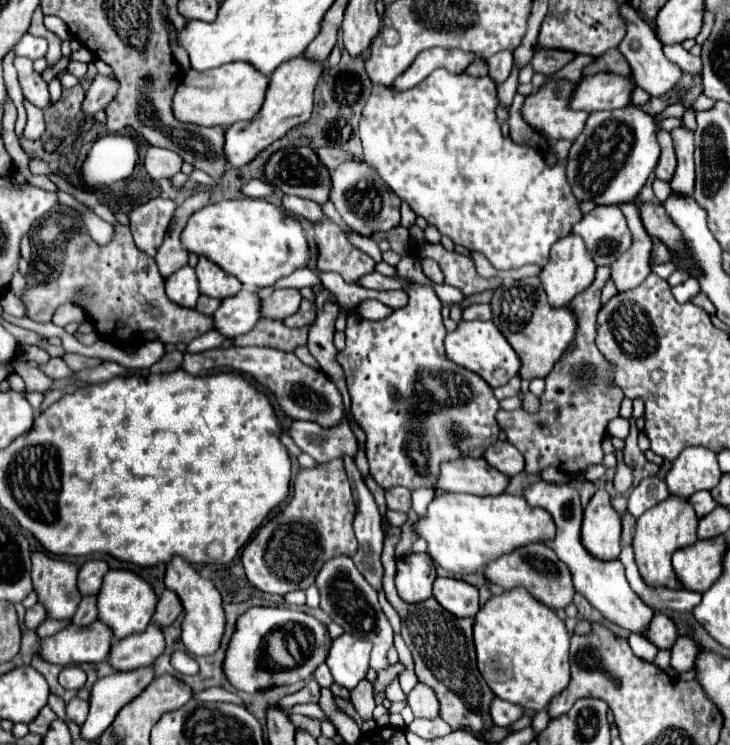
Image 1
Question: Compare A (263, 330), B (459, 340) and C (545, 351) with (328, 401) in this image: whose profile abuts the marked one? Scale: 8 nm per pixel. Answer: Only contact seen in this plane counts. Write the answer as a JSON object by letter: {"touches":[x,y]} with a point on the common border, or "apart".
{"A":{"touches":[262,346]},"B":"apart","C":"apart"}

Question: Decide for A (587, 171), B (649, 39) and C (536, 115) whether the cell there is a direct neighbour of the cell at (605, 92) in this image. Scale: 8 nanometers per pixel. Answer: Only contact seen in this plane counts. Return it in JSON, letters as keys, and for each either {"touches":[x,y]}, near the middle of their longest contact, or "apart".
{"A":{"touches":[611,109]},"B":{"touches":[633,80]},"C":{"touches":[572,99]}}

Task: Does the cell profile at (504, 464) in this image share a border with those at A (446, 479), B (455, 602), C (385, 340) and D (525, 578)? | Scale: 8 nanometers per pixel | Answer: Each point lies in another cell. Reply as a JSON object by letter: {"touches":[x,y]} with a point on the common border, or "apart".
{"A":{"touches":[494,468]},"B":"apart","C":{"touches":[487,447]},"D":"apart"}

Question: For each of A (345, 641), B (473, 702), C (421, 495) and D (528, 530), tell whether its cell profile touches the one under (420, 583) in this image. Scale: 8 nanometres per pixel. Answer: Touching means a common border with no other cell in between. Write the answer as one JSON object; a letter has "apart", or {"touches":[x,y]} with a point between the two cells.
{"A":"apart","B":{"touches":[399,593]},"C":"apart","D":{"touches":[431,558]}}

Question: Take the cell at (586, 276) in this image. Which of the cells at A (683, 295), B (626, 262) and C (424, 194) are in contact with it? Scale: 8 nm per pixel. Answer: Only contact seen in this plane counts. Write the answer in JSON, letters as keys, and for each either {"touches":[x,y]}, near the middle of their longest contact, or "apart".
{"A":"apart","B":"apart","C":{"touches":[551,247]}}

